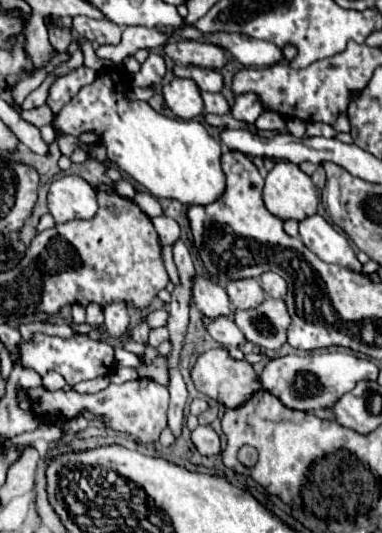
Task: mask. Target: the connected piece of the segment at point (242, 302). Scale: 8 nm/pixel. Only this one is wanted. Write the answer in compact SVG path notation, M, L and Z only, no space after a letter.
M256 278L232 280L226 284L226 292L230 296L230 302L242 310L254 308L264 300L264 290L260 288L260 282Z

